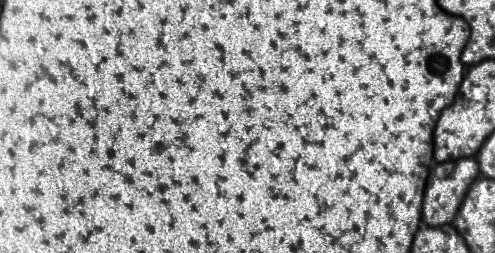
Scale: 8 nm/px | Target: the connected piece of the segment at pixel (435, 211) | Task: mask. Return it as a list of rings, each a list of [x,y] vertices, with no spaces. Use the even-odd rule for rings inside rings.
[[[475,158],[437,164],[427,178],[423,196],[423,222],[427,226],[451,224],[471,182],[479,176]]]

